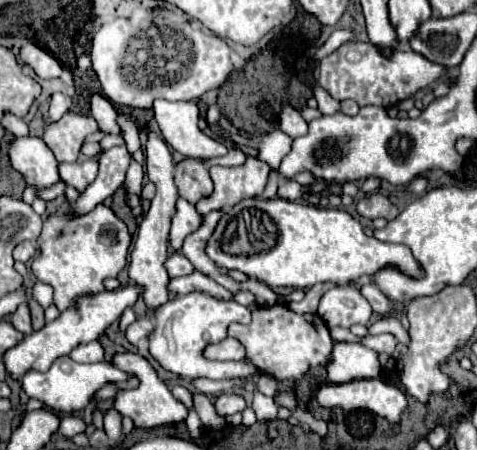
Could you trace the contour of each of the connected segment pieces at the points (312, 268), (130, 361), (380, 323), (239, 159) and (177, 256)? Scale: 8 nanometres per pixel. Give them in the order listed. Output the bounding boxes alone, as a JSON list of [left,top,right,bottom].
[[206,198,422,288],[110,352,186,428],[366,314,410,346],[206,149,247,167],[164,252,194,278]]

